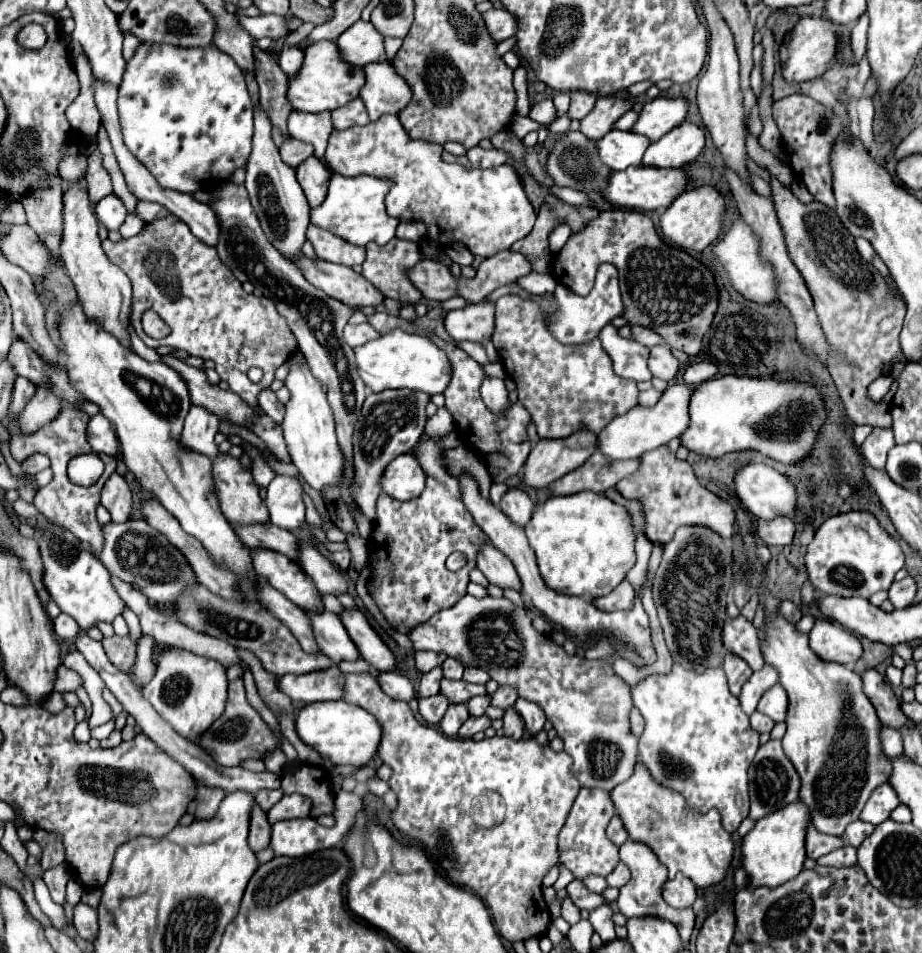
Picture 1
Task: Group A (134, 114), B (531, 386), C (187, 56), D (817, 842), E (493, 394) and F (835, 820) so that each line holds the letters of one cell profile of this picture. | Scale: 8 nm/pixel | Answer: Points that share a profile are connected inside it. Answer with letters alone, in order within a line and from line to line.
A C
B
D
E
F

